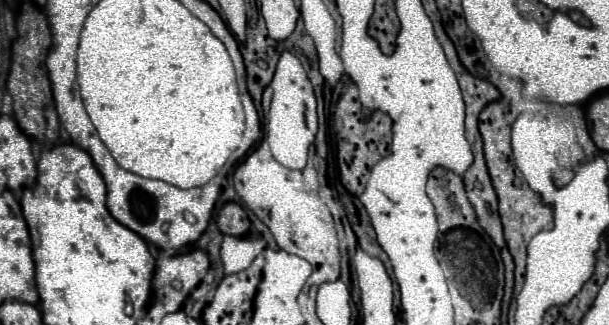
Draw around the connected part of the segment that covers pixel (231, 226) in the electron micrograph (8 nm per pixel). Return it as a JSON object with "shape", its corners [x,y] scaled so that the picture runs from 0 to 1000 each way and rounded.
{"shape":[[[369,625],[369,637],[360,649],[356,662],[356,698],[369,717],[369,723],[402,723],[412,698],[399,637],[392,625]]]}

